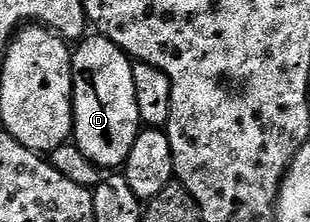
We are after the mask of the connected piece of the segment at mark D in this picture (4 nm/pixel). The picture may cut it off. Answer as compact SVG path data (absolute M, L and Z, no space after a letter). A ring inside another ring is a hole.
M100 34L86 35L73 52L71 140L103 170L117 170L124 165L127 154L131 154L131 146L135 146L137 133L143 127L139 102L135 102L133 66L134 61L122 48Z

